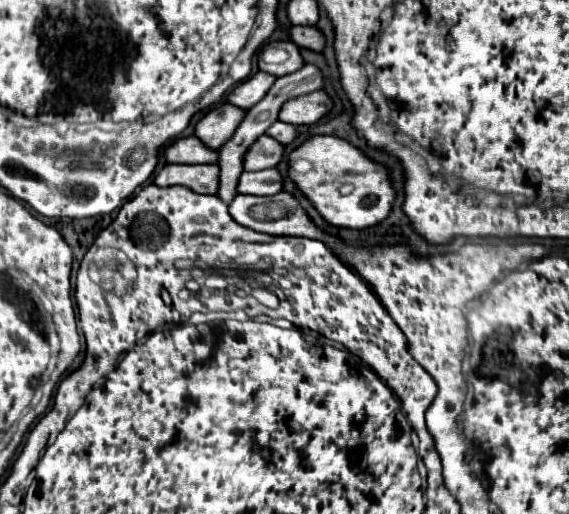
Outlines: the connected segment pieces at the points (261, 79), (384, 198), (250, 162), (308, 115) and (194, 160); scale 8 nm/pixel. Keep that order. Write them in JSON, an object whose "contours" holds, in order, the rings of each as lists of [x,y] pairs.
{"contours":[[[[256,72],[254,76],[244,80],[240,86],[236,86],[228,94],[228,102],[242,106],[242,108],[250,108],[250,106],[258,104],[262,96],[266,96],[266,90],[270,90],[270,86],[274,82],[276,82],[276,76],[266,74],[266,72]]],[[[314,136],[290,154],[290,174],[298,188],[316,204],[322,218],[342,228],[370,228],[380,224],[396,202],[388,168],[376,164],[360,148],[338,136]]],[[[260,136],[248,150],[244,158],[244,170],[256,172],[278,166],[278,162],[284,156],[284,144],[280,144],[272,136]]],[[[324,90],[310,92],[306,96],[298,96],[294,100],[288,100],[286,106],[280,110],[280,120],[296,126],[316,124],[320,118],[324,118],[332,107],[330,96]]],[[[190,136],[174,142],[164,152],[164,156],[172,164],[216,164],[220,152],[206,148],[206,144],[200,138]]]]}

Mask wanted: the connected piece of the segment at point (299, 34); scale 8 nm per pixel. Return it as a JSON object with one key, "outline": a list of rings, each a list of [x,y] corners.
{"outline":[[[292,26],[290,28],[290,40],[296,46],[308,48],[314,52],[322,52],[326,46],[326,36],[316,26]]]}

